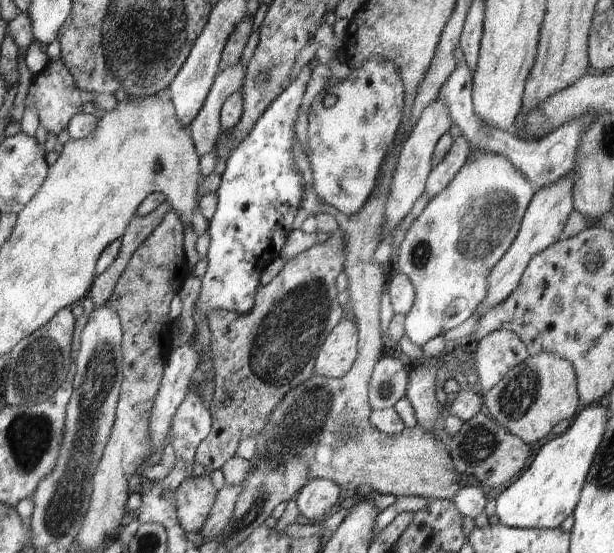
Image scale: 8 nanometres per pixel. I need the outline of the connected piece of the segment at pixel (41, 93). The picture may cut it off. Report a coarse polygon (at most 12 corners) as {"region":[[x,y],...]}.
{"region":[[63,60],[32,77],[25,107],[59,135],[81,111]]}

